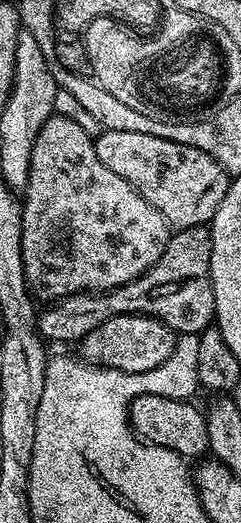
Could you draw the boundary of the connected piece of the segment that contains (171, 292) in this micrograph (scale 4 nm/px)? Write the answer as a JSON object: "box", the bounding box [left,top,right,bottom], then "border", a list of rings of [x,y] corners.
{"box":[46,226,216,344],"border":[[[207,226],[169,234],[162,257],[134,281],[126,281],[126,285],[118,285],[112,291],[80,291],[49,302],[49,313],[56,315],[56,331],[46,335],[47,342],[79,344],[91,331],[98,329],[102,321],[110,321],[115,315],[149,315],[165,323],[177,336],[199,335],[213,326],[216,318],[210,277],[211,252],[212,232]]]}

